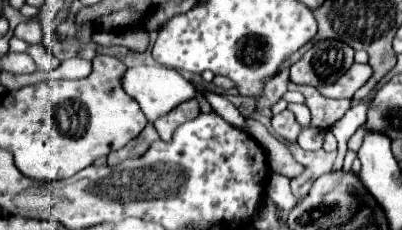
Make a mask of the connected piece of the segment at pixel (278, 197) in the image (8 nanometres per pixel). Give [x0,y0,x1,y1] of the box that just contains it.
[266,170,298,212]

